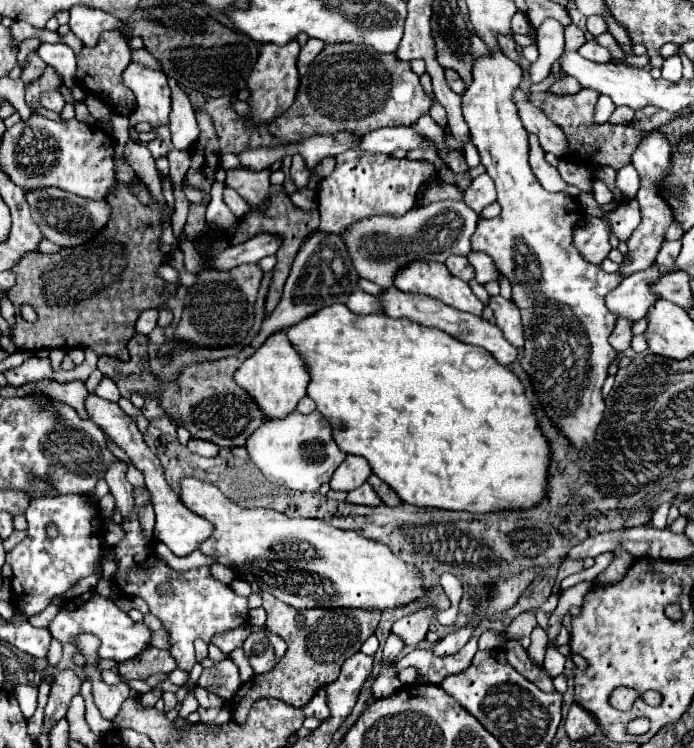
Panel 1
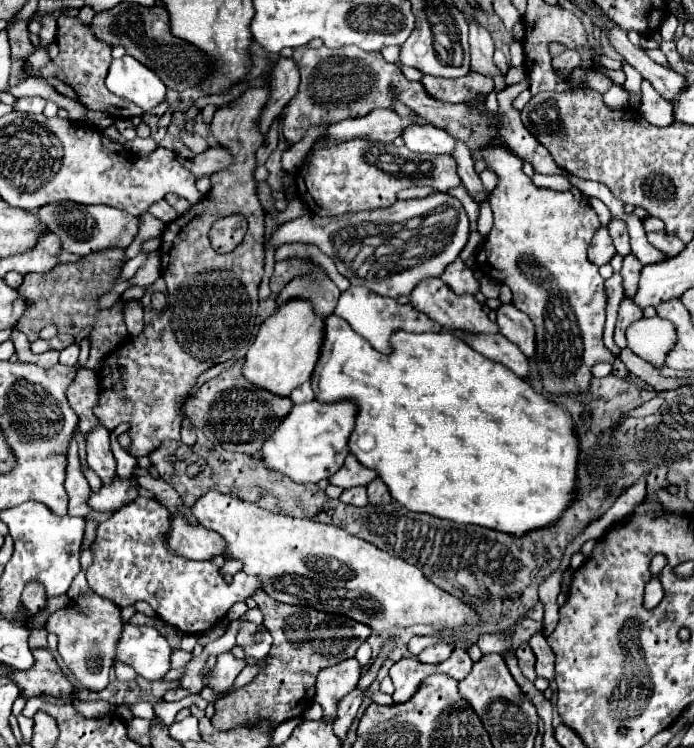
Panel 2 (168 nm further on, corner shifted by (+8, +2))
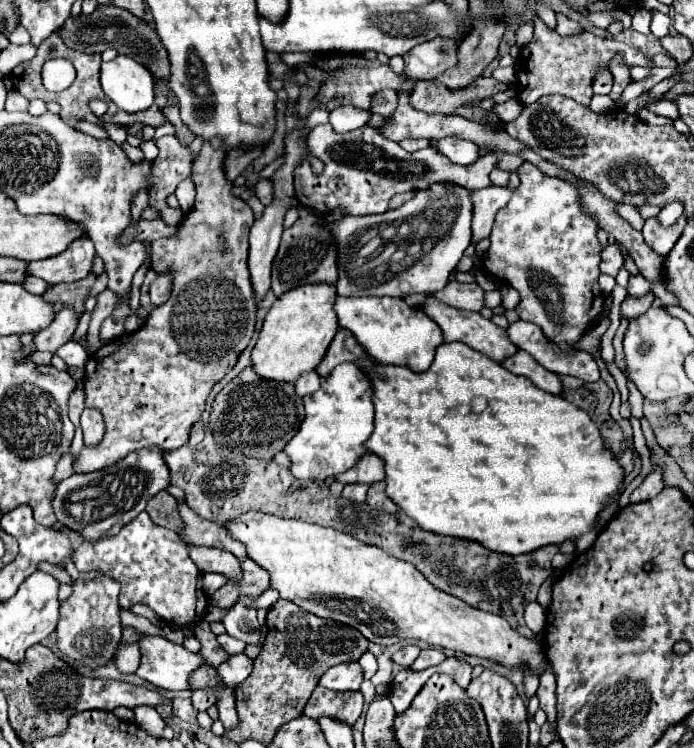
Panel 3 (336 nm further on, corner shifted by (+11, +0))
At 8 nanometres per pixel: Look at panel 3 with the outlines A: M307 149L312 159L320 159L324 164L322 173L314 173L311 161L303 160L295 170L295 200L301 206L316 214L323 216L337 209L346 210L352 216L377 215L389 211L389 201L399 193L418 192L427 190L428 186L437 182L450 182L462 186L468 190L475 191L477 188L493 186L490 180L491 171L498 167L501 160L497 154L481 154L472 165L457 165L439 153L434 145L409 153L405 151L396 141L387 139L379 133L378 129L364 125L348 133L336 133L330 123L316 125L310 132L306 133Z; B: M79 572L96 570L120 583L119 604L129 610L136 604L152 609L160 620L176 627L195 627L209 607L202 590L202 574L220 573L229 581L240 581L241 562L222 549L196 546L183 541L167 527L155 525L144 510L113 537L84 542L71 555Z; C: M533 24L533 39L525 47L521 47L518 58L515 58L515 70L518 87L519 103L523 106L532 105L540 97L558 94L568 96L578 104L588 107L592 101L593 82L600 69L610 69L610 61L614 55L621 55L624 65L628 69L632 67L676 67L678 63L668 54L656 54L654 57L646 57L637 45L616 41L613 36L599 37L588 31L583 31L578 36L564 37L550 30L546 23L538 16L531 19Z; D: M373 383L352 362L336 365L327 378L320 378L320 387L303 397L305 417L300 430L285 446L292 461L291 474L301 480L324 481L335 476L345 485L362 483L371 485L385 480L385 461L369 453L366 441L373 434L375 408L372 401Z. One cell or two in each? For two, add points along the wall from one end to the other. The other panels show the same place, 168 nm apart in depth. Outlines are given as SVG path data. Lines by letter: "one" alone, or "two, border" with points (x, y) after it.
A: one
B: two, border (190, 543), (188, 545), (188, 554), (201, 574)
C: one
D: two, border (368, 452), (353, 466), (335, 476)

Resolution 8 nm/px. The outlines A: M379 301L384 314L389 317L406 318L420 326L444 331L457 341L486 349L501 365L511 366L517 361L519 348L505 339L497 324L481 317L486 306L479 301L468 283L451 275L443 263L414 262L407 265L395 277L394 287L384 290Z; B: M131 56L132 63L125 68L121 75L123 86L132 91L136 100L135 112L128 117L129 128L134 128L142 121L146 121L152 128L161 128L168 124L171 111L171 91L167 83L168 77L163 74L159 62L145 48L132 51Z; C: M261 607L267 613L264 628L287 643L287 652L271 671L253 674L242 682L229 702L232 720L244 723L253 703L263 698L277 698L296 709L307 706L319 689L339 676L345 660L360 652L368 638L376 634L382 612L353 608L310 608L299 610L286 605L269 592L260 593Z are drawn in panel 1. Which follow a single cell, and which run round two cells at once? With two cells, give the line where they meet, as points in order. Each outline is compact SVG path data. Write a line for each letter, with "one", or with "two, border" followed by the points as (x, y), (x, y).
A: two, border (394, 286), (404, 293), (427, 295), (455, 309), (471, 312), (480, 317)
B: two, border (132, 62), (138, 62), (162, 72)
C: one

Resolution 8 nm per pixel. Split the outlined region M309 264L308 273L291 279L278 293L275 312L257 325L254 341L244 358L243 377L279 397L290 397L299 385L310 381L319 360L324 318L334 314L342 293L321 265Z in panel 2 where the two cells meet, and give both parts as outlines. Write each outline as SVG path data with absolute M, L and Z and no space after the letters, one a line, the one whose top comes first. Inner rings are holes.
M309 262L310 269L287 283L276 296L276 308L295 299L308 301L315 315L327 318L334 314L340 297L339 287L329 278L327 271L317 263Z
M308 301L285 303L257 325L254 341L248 346L243 377L251 384L279 397L290 397L293 390L310 381L323 342L324 318L315 315Z

